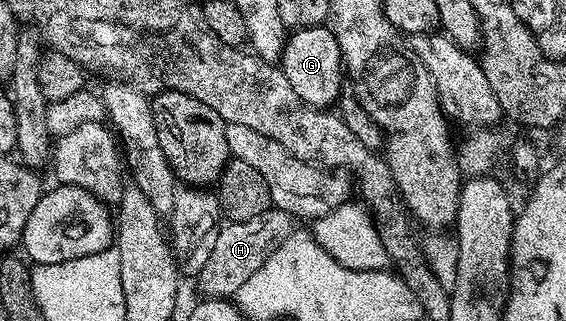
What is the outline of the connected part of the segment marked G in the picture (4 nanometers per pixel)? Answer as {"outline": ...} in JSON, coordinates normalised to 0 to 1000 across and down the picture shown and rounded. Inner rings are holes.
{"outline":[[[587,84],[523,90],[504,128],[493,209],[507,255],[514,255],[514,280],[521,280],[521,293],[528,293],[539,324],[548,324],[553,336],[580,340],[597,321],[606,287],[606,190],[595,106]]]}

